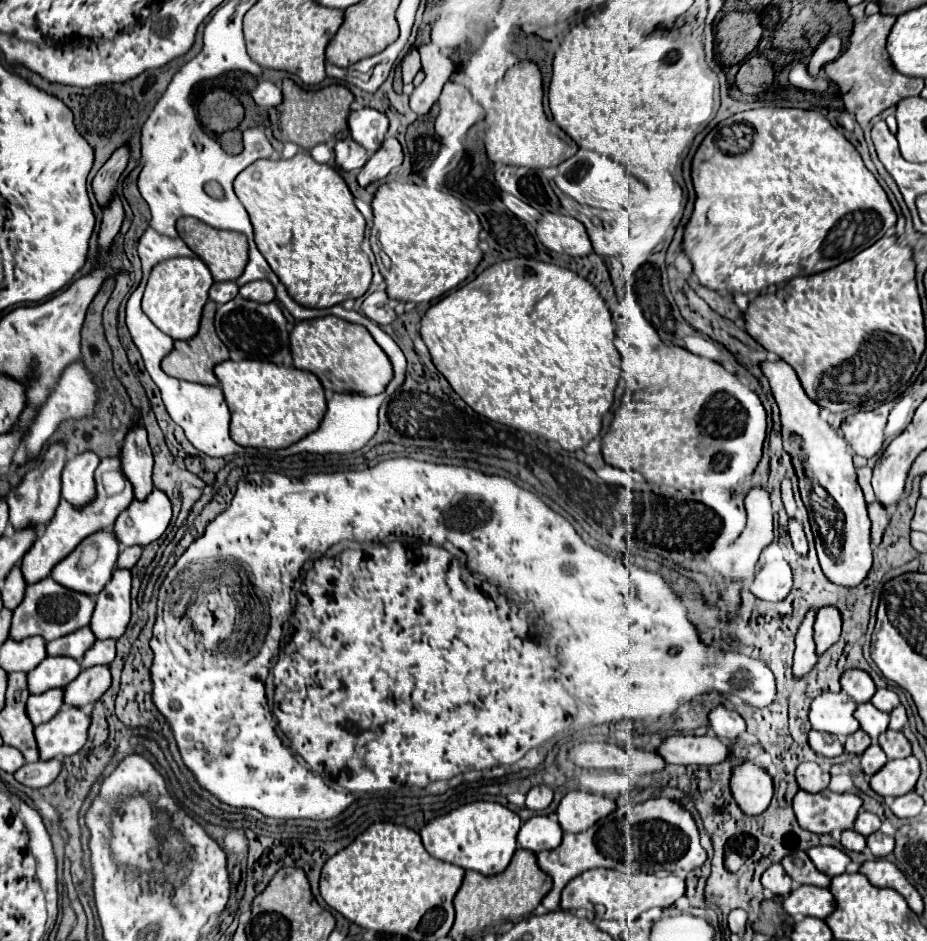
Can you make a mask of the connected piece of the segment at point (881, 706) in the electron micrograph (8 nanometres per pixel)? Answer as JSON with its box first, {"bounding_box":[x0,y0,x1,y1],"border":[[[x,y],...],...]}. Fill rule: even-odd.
{"bounding_box":[870,688,900,712],"border":[[[878,688],[876,694],[874,694],[874,698],[872,698],[870,702],[872,702],[878,710],[882,710],[882,712],[892,712],[892,710],[900,704],[898,694],[892,692],[892,690],[888,690],[888,688]]]}

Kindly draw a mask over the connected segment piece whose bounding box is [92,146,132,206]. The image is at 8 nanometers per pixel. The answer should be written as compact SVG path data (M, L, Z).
M124 146L124 148L118 148L114 152L114 156L98 170L98 174L94 176L92 180L92 188L94 188L94 194L96 194L96 200L100 206L108 204L108 200L112 198L112 192L114 192L114 186L120 178L120 174L126 170L128 162L130 162L130 146Z

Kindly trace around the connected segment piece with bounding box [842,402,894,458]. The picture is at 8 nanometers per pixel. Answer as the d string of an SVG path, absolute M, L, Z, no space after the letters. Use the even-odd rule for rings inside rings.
M888 402L872 412L858 412L842 422L842 432L858 456L872 458L884 444L884 428L894 402Z

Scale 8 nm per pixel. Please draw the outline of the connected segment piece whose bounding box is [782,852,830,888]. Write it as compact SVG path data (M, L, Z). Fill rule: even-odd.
M798 852L796 856L786 856L782 860L782 866L794 884L800 884L800 886L812 884L812 886L820 886L820 888L830 886L830 878L816 870L816 866L812 864L812 860L808 858L806 852Z

